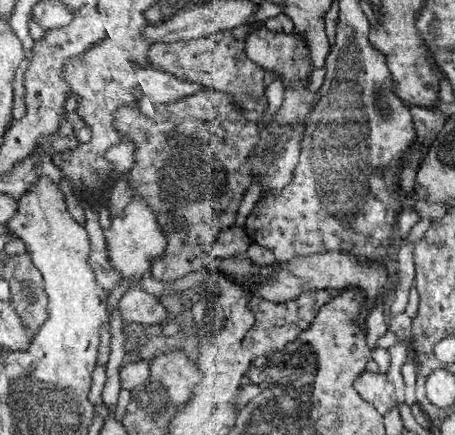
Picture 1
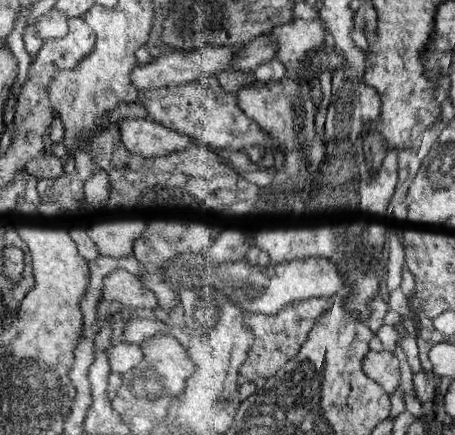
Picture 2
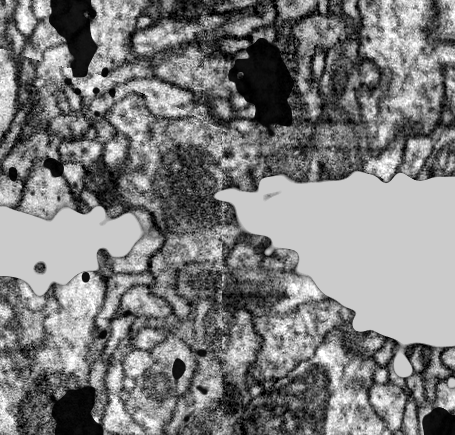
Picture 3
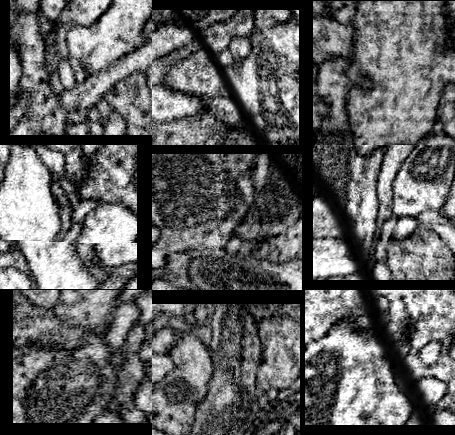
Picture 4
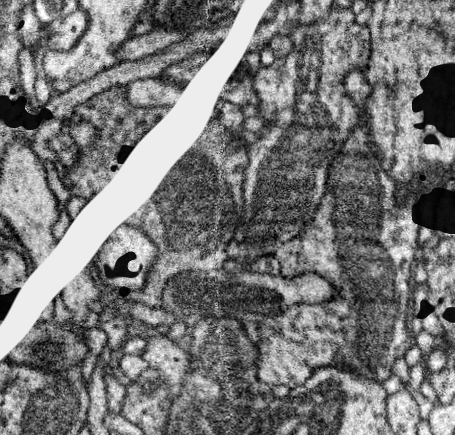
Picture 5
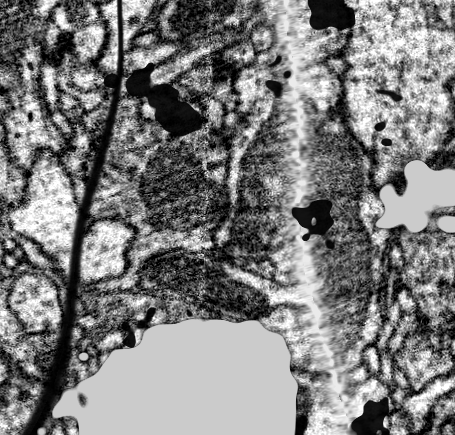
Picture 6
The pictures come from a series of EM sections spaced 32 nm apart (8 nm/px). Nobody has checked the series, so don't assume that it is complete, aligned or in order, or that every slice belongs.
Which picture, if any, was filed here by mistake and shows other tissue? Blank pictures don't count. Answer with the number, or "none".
none

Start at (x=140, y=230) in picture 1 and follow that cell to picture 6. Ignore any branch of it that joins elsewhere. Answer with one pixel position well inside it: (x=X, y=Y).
(x=100, y=255)

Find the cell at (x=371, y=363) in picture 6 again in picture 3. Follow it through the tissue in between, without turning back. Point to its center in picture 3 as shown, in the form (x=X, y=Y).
(x=384, y=357)

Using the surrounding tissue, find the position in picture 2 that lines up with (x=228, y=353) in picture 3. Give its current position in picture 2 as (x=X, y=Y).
(x=218, y=351)

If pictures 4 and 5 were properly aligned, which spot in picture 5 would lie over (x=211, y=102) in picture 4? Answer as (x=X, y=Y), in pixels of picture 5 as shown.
(x=223, y=109)

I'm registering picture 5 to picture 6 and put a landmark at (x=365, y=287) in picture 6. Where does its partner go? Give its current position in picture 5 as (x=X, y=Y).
(x=393, y=307)

